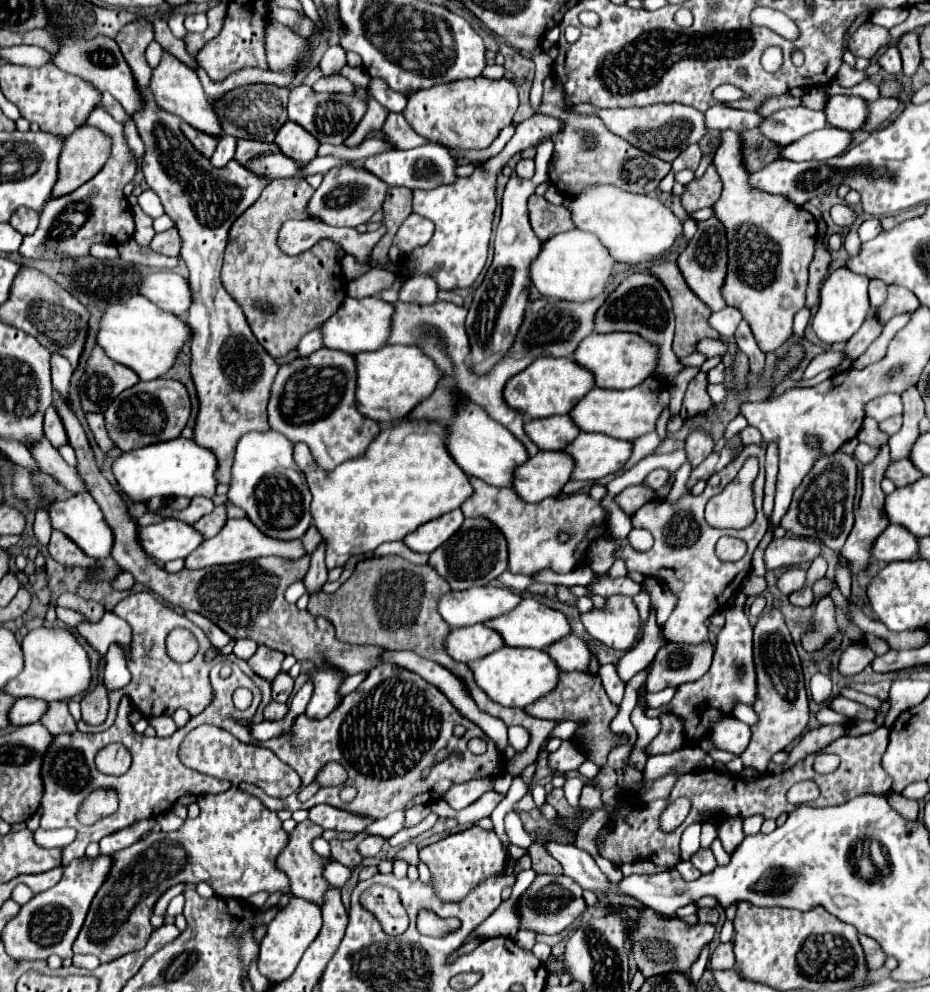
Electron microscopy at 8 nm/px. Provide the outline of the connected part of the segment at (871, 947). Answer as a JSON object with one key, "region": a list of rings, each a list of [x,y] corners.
{"region":[[[859,936],[859,942],[861,942],[861,946],[863,946],[863,952],[865,952],[865,962],[867,962],[867,966],[869,966],[869,970],[877,970],[877,968],[881,968],[883,966],[883,962],[885,962],[885,954],[883,954],[883,950],[881,950],[881,946],[873,940],[873,938],[869,938],[869,936]]]}

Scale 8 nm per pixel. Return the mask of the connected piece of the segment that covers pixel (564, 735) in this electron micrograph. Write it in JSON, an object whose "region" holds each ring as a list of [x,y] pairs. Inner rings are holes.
{"region":[[[559,722],[553,730],[551,730],[551,734],[547,736],[547,740],[541,744],[543,748],[547,746],[547,742],[551,740],[551,738],[561,738],[561,740],[567,740],[569,736],[573,736],[573,730],[577,730],[577,726],[579,724],[575,724],[575,722]]]}

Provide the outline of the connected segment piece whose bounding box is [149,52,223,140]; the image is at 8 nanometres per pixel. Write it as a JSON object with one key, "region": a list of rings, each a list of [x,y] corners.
{"region":[[[165,52],[161,64],[157,68],[153,68],[153,76],[151,76],[151,86],[149,88],[151,88],[153,96],[155,96],[155,102],[163,110],[179,116],[183,122],[191,124],[195,130],[201,130],[203,134],[209,134],[209,136],[213,136],[217,140],[223,138],[221,120],[217,118],[217,114],[213,114],[213,106],[211,106],[209,98],[207,98],[199,78],[197,78],[197,74],[193,70],[189,70],[183,62],[179,62],[177,58],[173,58],[171,54]]]}

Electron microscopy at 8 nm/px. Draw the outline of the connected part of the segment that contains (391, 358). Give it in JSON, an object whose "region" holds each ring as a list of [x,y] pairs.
{"region":[[[385,344],[375,352],[361,352],[355,356],[357,362],[357,410],[367,418],[381,424],[395,424],[403,420],[413,406],[435,390],[441,374],[431,358],[427,358],[417,346],[391,346]]]}

